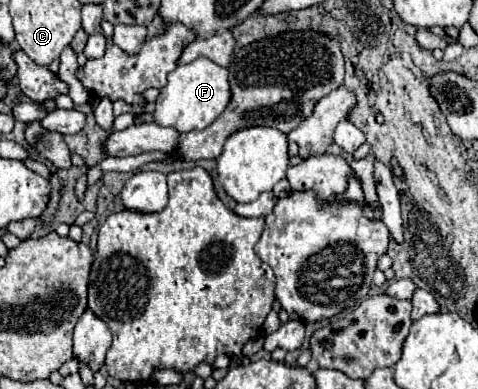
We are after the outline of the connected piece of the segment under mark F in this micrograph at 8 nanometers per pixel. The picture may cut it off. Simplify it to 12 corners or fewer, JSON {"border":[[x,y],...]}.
{"border":[[209,58],[179,64],[155,122],[211,126],[231,102],[229,72]]}

